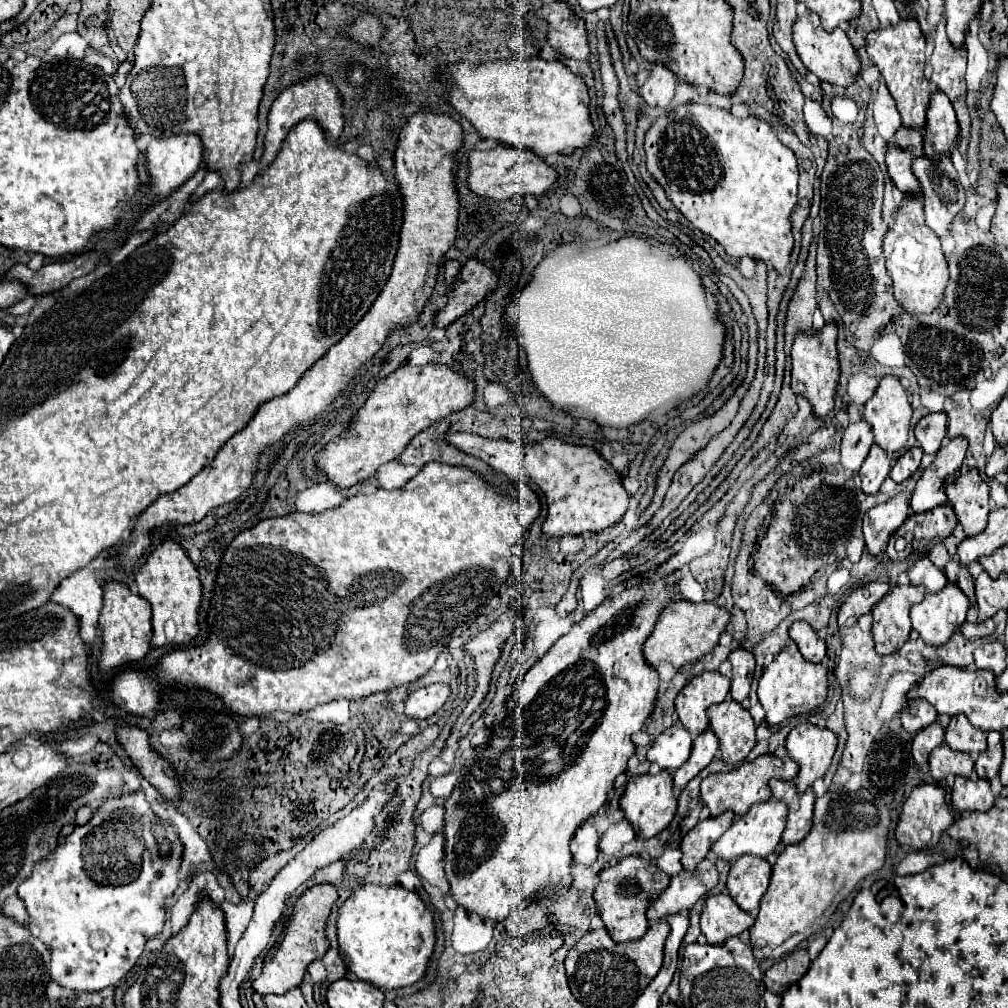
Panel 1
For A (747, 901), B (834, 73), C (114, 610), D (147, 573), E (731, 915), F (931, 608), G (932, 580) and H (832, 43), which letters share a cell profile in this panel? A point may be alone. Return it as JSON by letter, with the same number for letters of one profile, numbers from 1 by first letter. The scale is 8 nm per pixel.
{"A":1,"B":2,"C":3,"D":4,"E":5,"F":6,"G":7,"H":2}

